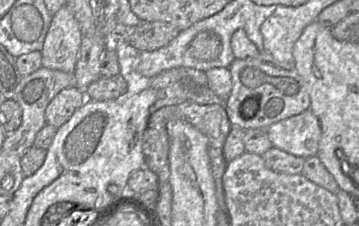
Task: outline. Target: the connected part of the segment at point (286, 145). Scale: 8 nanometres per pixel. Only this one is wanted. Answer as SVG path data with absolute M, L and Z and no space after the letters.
M311 109L276 122L265 131L275 148L304 159L317 155L321 127Z

